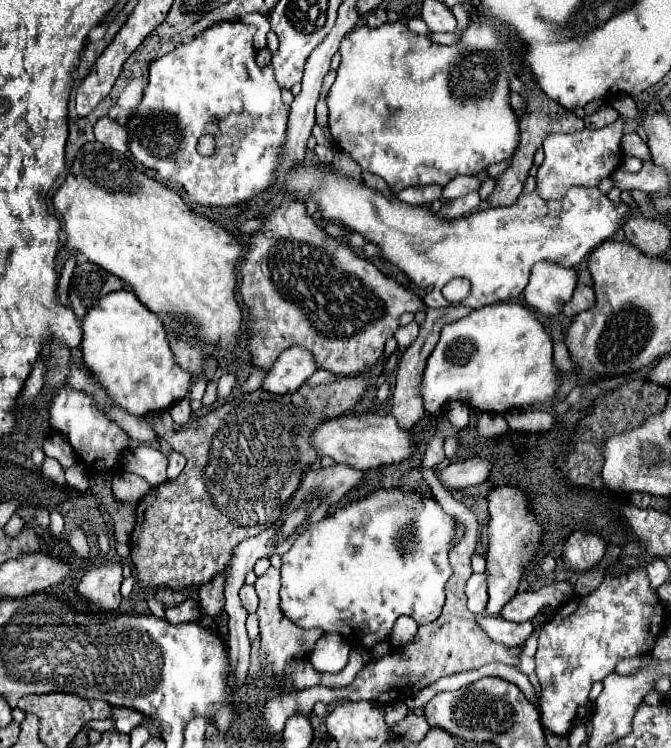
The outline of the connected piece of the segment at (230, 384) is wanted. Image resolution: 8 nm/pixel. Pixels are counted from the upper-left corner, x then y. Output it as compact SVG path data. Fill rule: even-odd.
M225 373L221 379L219 379L219 401L227 401L227 397L231 395L231 391L235 389L237 385L237 375L235 373Z

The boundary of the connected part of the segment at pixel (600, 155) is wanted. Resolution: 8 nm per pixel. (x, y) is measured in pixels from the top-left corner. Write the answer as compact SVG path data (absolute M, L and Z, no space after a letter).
M619 117L615 123L603 127L603 129L583 129L579 133L551 133L545 143L545 161L541 163L537 171L537 193L543 199L561 199L563 193L571 185L581 185L581 187L597 187L603 177L609 177L617 165L621 163L621 137L623 137L623 125L625 119Z

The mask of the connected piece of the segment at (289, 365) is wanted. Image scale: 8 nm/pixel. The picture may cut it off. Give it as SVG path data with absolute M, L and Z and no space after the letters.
M291 347L277 357L263 383L263 389L277 395L295 393L317 369L319 367L313 361L313 353L301 347Z

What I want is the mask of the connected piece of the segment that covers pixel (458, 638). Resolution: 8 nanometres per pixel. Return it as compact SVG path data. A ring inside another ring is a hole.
M423 469L425 481L427 481L435 499L442 509L457 519L457 525L465 529L463 537L449 549L449 563L453 569L453 575L449 577L445 585L447 601L443 605L441 615L427 625L419 625L413 641L407 641L405 645L393 649L391 653L369 661L355 677L355 681L347 687L341 689L329 689L329 687L309 687L301 691L287 693L283 697L277 697L277 705L283 709L285 719L289 719L295 713L307 715L317 701L335 705L341 701L377 701L377 703L389 703L389 701L407 701L413 697L419 689L433 685L437 679L455 675L461 671L471 671L479 669L487 663L505 663L505 665L517 665L517 657L521 649L507 649L503 645L493 643L487 633L477 625L477 619L469 609L465 607L467 597L465 597L465 585L467 579L471 577L471 555L475 553L477 543L477 519L476 516L445 489L436 477L433 477L433 469Z

